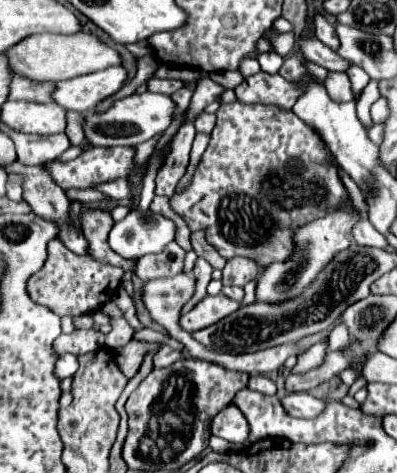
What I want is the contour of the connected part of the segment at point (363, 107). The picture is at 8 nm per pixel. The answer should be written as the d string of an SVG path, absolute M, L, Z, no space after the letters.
M371 80L371 82L365 86L365 90L361 92L359 100L357 100L357 118L361 120L361 124L363 124L365 128L371 128L371 126L373 126L371 116L369 116L369 108L371 108L371 104L373 104L377 98L379 98L379 94L377 94L377 82Z

